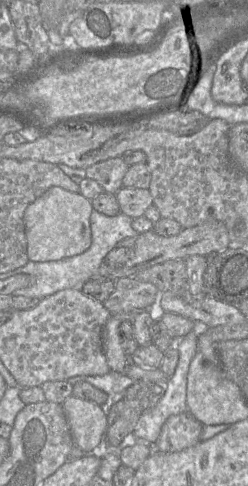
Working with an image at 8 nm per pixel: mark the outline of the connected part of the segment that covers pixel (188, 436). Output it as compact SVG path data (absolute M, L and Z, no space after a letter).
M189 412L170 416L161 428L153 450L173 453L188 449L201 440L203 425Z

